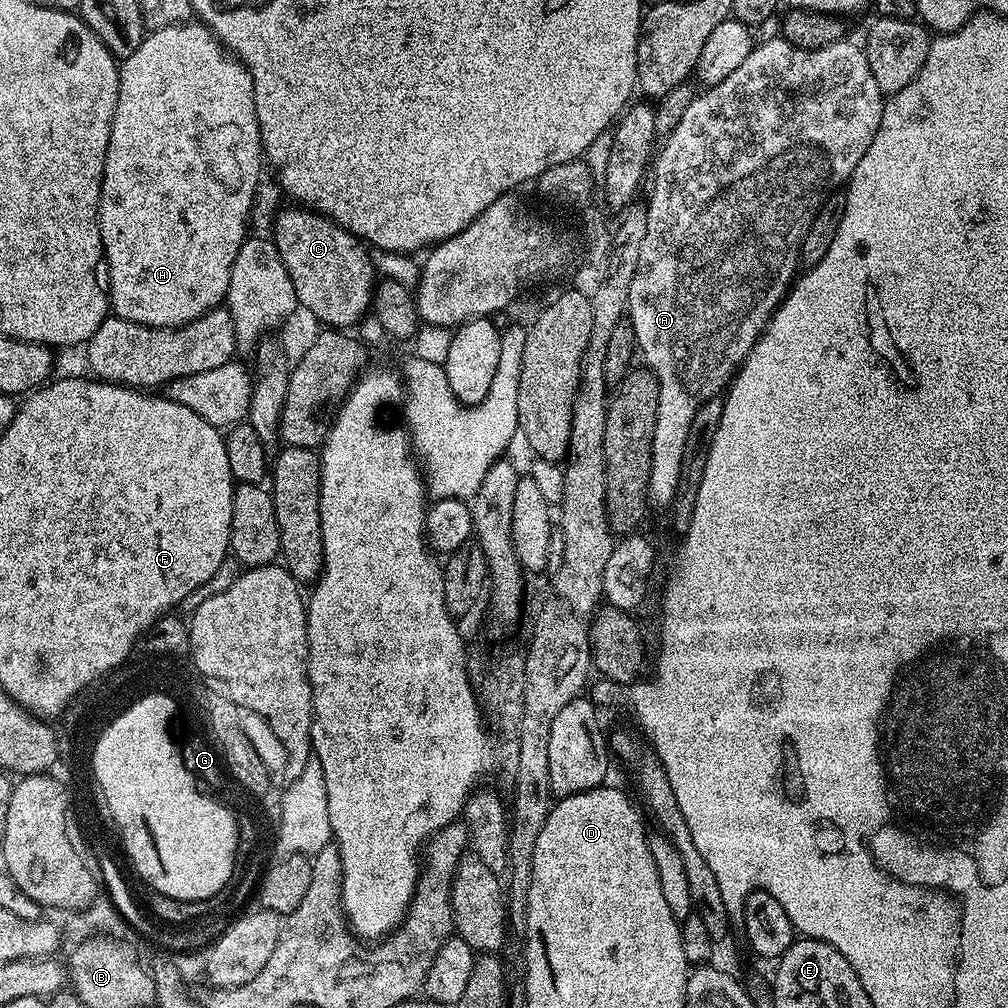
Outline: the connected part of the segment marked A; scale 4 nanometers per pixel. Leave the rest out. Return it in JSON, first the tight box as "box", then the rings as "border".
{"box":[626,38,886,509],"border":[[[782,38],[756,44],[750,58],[746,58],[746,62],[742,62],[742,66],[738,66],[730,78],[722,78],[722,82],[713,88],[704,88],[692,99],[686,114],[682,114],[678,121],[678,126],[674,126],[669,136],[663,137],[655,153],[650,165],[652,189],[649,190],[646,201],[646,238],[642,241],[642,251],[638,253],[638,270],[634,270],[634,282],[630,282],[626,313],[627,319],[634,326],[639,355],[642,360],[644,356],[643,363],[658,378],[658,422],[654,422],[654,446],[650,446],[648,487],[648,502],[653,509],[667,509],[676,496],[682,474],[682,454],[686,454],[686,438],[690,434],[690,422],[694,422],[694,414],[698,414],[698,410],[710,398],[721,395],[729,381],[735,377],[797,275],[800,243],[812,225],[816,211],[824,205],[828,195],[847,185],[848,179],[854,174],[854,166],[862,162],[862,154],[870,150],[870,142],[874,142],[874,134],[878,134],[878,122],[882,122],[886,97],[878,90],[878,82],[872,80],[863,47],[852,48],[850,40],[845,38],[818,50],[802,50]]]}

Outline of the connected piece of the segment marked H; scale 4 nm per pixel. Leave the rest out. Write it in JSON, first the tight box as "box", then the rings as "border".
{"box":[98,22,262,328],"border":[[[199,22],[166,26],[157,32],[149,31],[142,46],[138,46],[134,54],[126,57],[119,65],[119,69],[118,106],[114,110],[114,122],[106,150],[106,166],[102,174],[98,209],[110,308],[123,320],[138,322],[142,326],[181,328],[183,324],[194,322],[205,316],[210,309],[221,307],[225,303],[230,286],[231,267],[246,239],[248,215],[252,212],[252,203],[256,200],[256,187],[260,184],[260,160],[262,164],[260,127],[256,117],[256,87],[246,65],[227,51],[206,25]]]}

